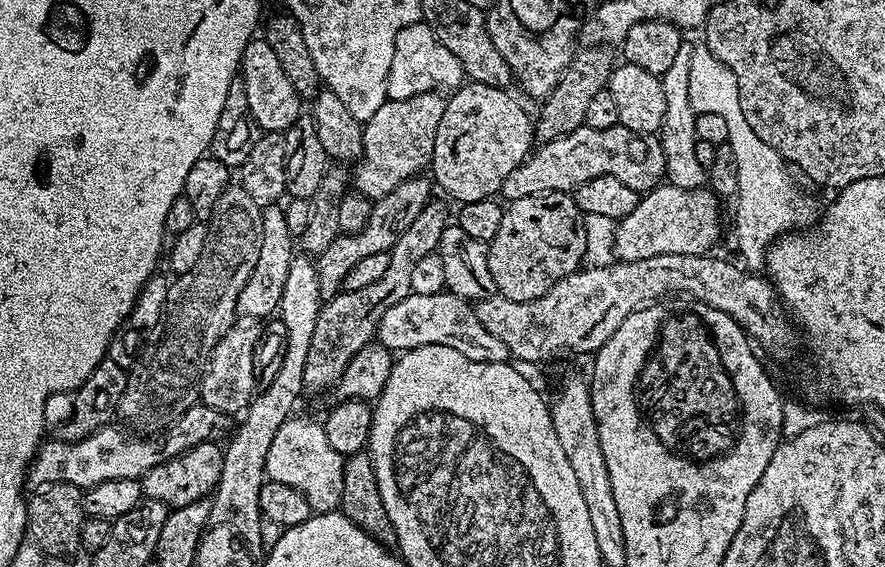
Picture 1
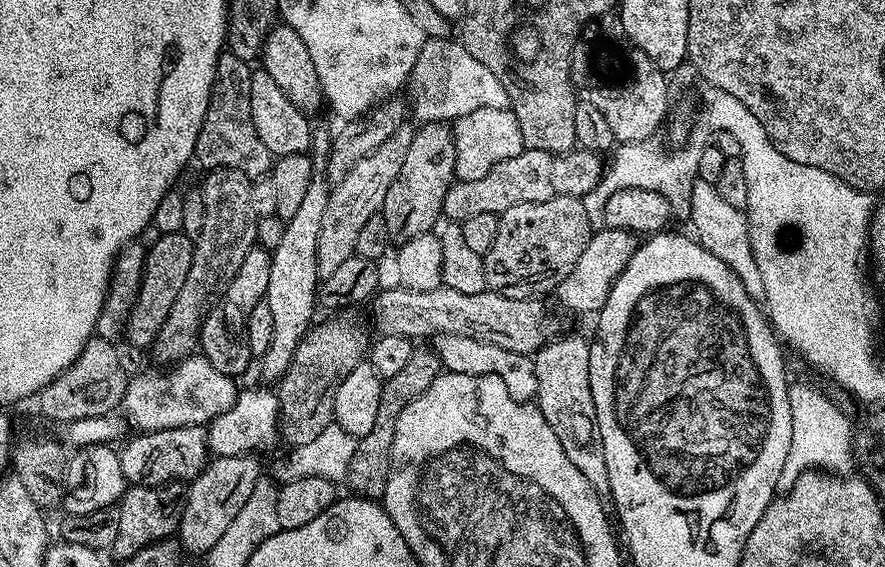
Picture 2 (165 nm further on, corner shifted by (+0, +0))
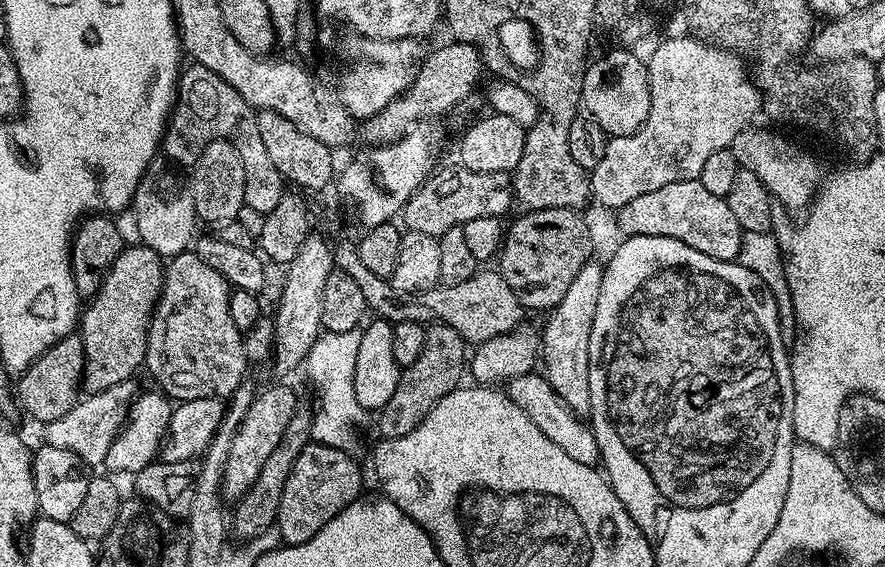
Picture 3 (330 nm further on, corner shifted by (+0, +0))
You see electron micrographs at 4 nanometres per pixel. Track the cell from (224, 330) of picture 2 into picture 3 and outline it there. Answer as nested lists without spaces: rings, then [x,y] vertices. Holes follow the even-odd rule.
[[[195,250],[180,252],[167,261],[164,269],[164,285],[156,308],[152,312],[152,320],[148,328],[148,345],[144,355],[146,372],[157,380],[159,387],[170,394],[176,402],[197,400],[198,398],[227,398],[234,389],[245,381],[244,371],[250,368],[250,361],[241,348],[242,333],[234,326],[234,318],[230,318],[230,285],[218,274],[218,270],[210,270],[202,258],[198,258]]]

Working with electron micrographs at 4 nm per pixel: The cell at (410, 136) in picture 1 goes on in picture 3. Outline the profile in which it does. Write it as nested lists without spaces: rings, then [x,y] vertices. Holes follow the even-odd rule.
[[[310,234],[302,242],[302,250],[286,265],[284,285],[280,288],[280,302],[274,313],[274,363],[280,372],[292,372],[308,359],[314,342],[322,335],[322,293],[326,291],[326,278],[334,270],[333,245],[323,235]]]

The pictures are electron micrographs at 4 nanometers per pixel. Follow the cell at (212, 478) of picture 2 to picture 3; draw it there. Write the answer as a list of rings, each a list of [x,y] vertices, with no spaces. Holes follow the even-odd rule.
[[[276,384],[265,392],[257,391],[253,395],[250,410],[246,410],[246,418],[242,418],[242,426],[238,426],[234,442],[230,442],[230,458],[226,458],[220,483],[220,495],[225,501],[239,502],[250,486],[254,486],[254,478],[258,478],[274,446],[282,442],[282,434],[286,434],[286,426],[290,426],[290,418],[294,418],[297,410],[296,396],[284,384]]]

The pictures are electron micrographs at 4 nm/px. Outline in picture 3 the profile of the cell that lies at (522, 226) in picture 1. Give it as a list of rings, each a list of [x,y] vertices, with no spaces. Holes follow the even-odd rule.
[[[547,208],[520,214],[504,233],[498,271],[525,309],[551,310],[570,290],[574,274],[593,259],[592,232],[575,208]]]

